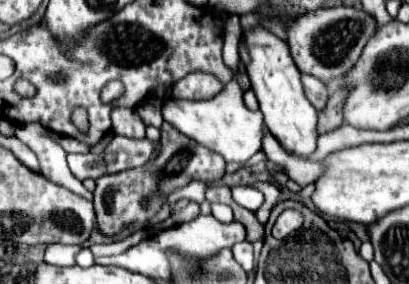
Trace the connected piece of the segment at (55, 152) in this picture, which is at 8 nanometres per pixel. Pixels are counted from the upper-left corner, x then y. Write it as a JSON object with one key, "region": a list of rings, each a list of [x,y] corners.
{"region":[[[40,123],[18,125],[16,127],[16,137],[20,141],[24,141],[38,155],[42,175],[46,175],[54,183],[60,183],[66,189],[70,189],[70,191],[86,197],[88,201],[92,201],[92,193],[82,185],[82,181],[78,181],[70,173],[70,169],[66,165],[66,151],[58,145],[58,141],[48,137],[46,129]]]}

